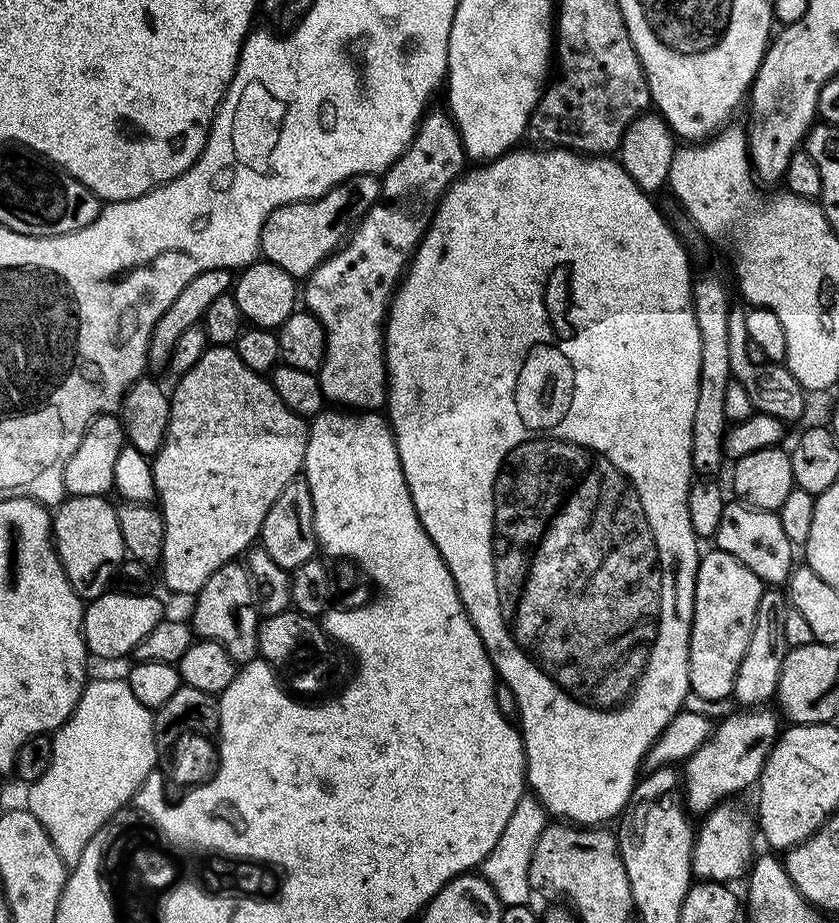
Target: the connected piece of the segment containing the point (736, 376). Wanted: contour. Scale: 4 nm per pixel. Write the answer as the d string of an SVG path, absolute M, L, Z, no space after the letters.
M734 306L730 310L730 322L726 325L726 330L730 341L732 379L742 386L742 390L746 390L746 394L750 394L753 409L762 414L770 414L785 422L802 419L806 393L804 387L798 382L798 378L794 378L791 370L780 362L765 362L763 364L750 362L748 335L746 334L746 311L743 307Z

